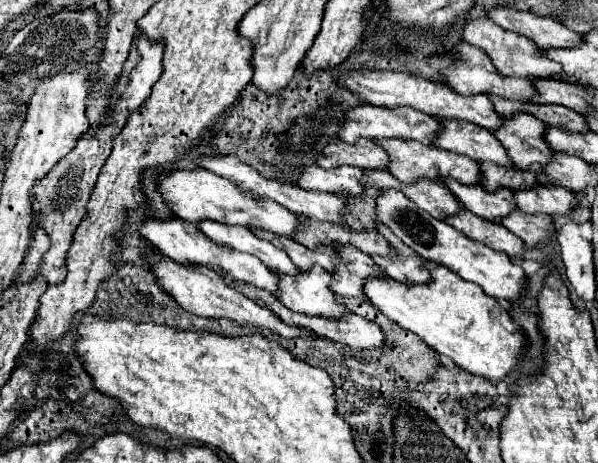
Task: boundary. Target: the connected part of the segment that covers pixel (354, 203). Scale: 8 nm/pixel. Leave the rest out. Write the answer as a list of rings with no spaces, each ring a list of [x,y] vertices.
[[[364,183],[364,193],[362,197],[350,199],[344,197],[344,201],[348,203],[348,225],[354,231],[376,231],[378,227],[378,219],[376,219],[376,197],[382,191]]]

